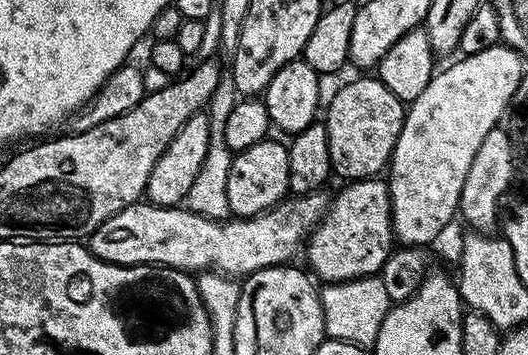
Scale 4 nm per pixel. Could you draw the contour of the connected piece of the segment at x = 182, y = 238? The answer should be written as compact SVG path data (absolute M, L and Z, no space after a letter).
M319 190L316 192L310 192L307 196L294 196L293 198L287 198L282 201L281 204L277 204L275 208L270 208L267 212L261 212L259 216L248 216L245 218L227 218L221 220L209 220L206 217L202 217L198 213L190 212L185 206L175 206L172 208L161 208L155 204L149 202L139 202L136 204L128 205L124 210L120 210L112 218L108 218L105 222L96 228L94 232L88 238L89 252L96 258L104 261L106 264L119 264L121 267L132 267L136 264L152 264L160 268L175 268L181 272L189 272L191 274L203 273L207 270L213 270L215 273L225 274L231 278L245 278L250 275L251 272L260 270L261 268L276 268L285 265L294 255L303 251L304 245L311 232L318 227L323 216L326 214L328 207L328 196L325 196L325 191Z

